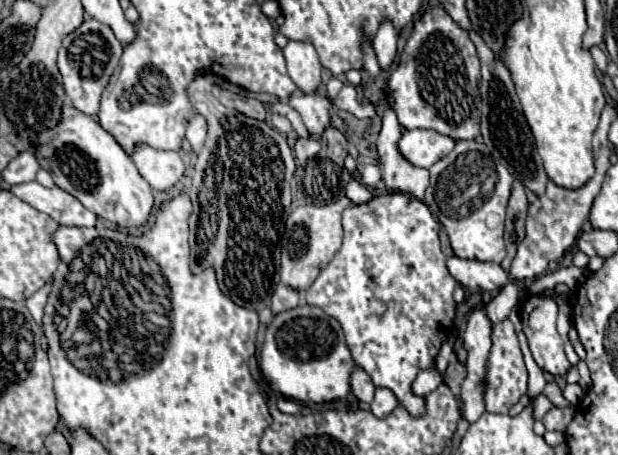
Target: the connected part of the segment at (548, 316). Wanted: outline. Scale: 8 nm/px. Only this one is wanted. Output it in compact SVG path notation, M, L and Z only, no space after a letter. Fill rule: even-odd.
M532 296L520 308L522 332L528 338L532 358L552 376L566 376L570 362L564 352L564 338L556 330L558 306L548 296Z

